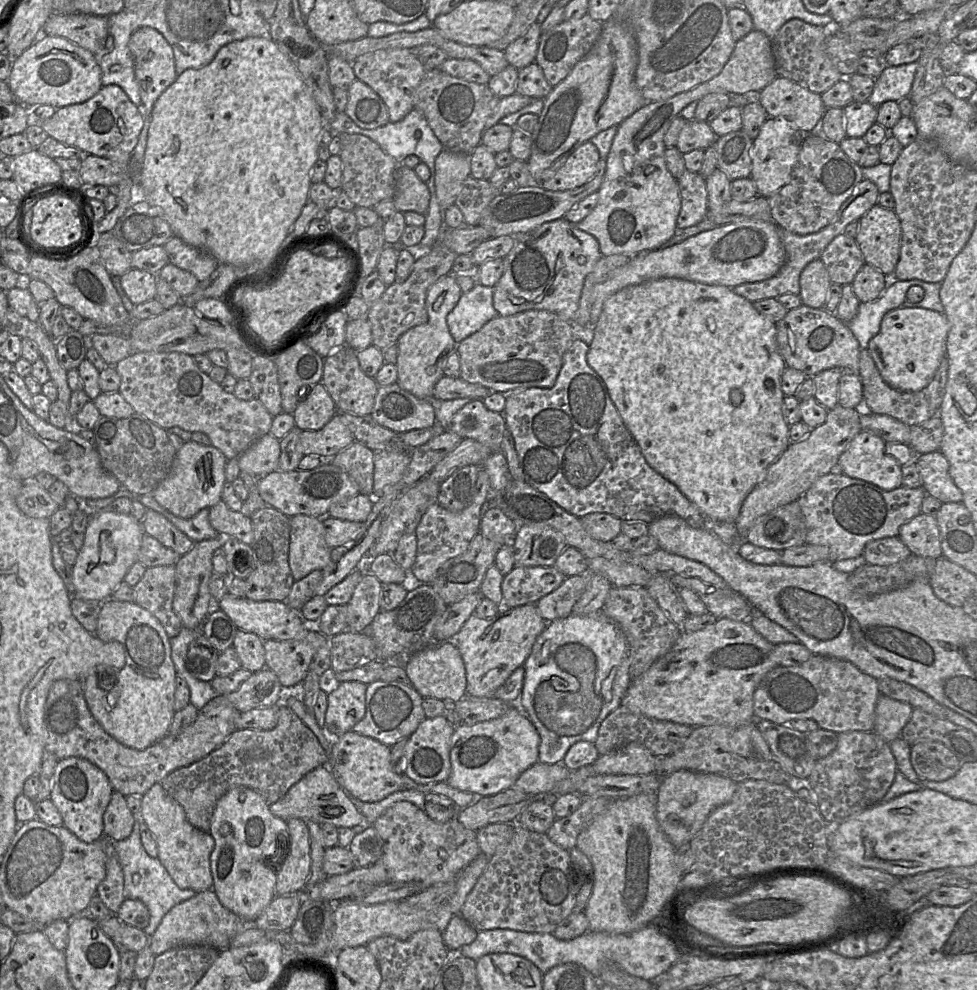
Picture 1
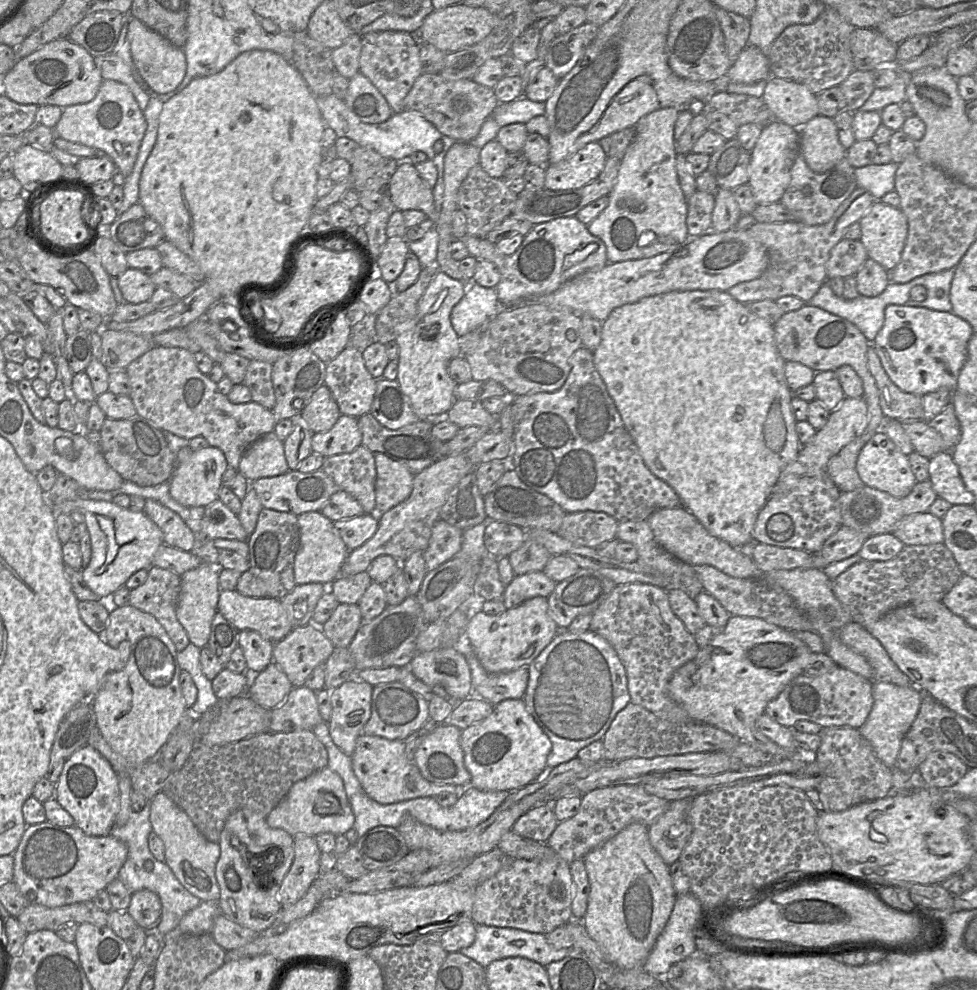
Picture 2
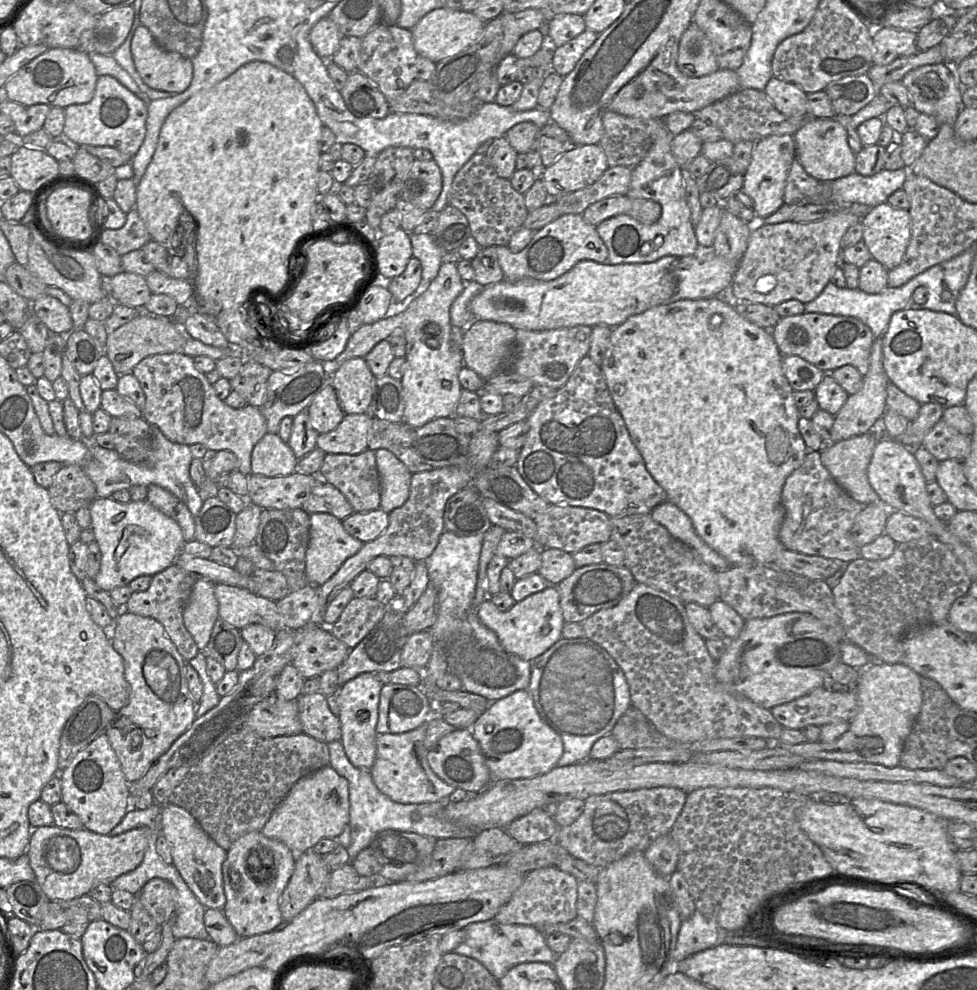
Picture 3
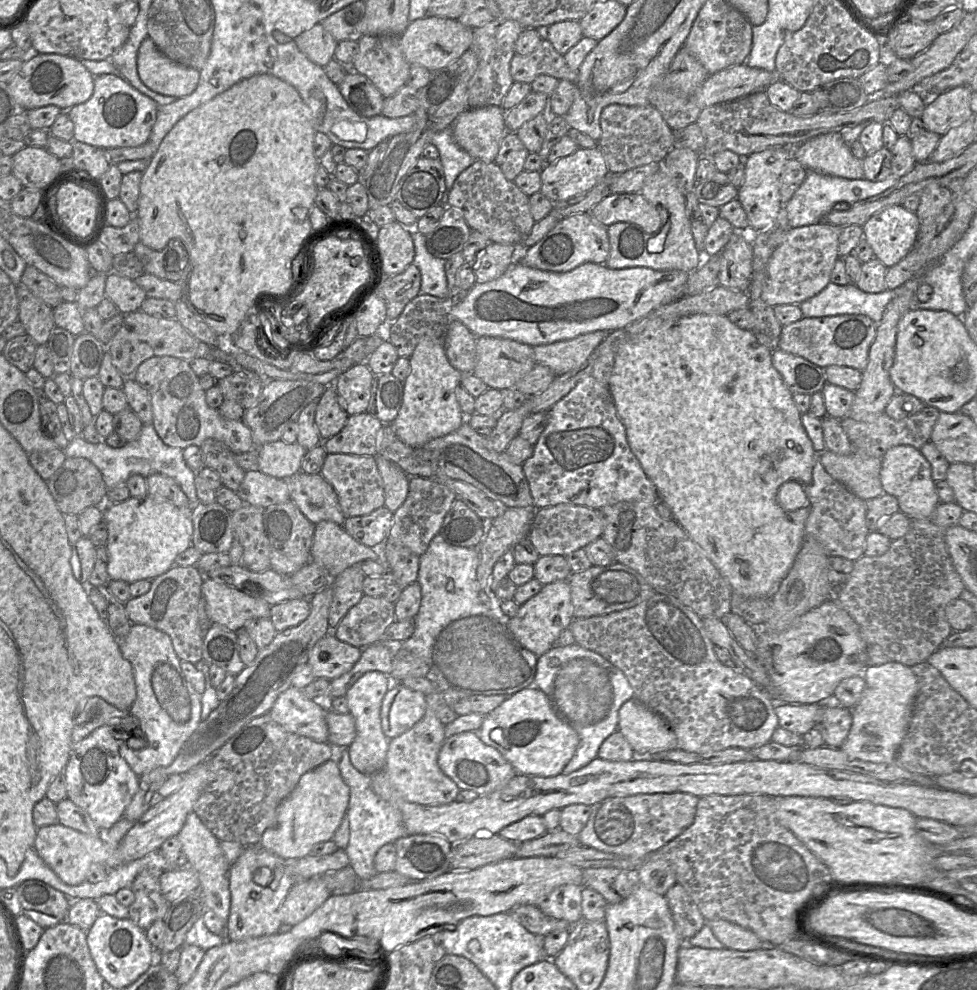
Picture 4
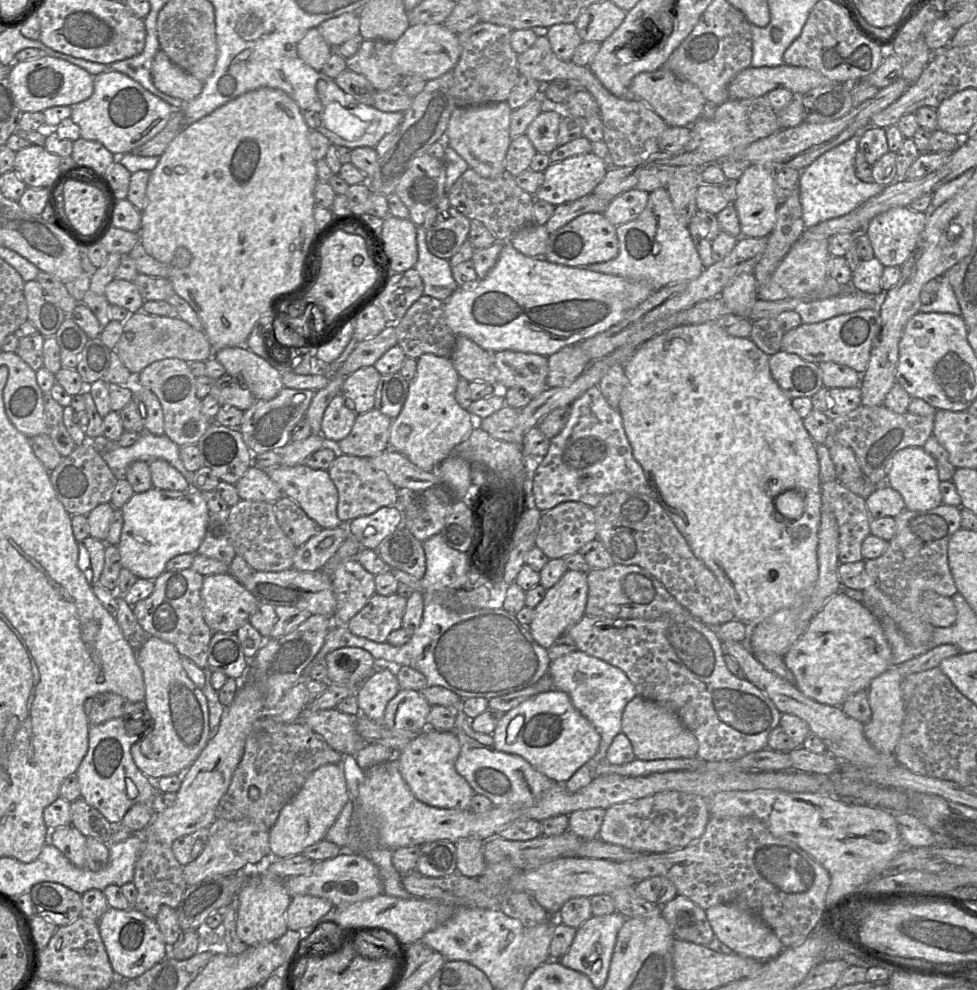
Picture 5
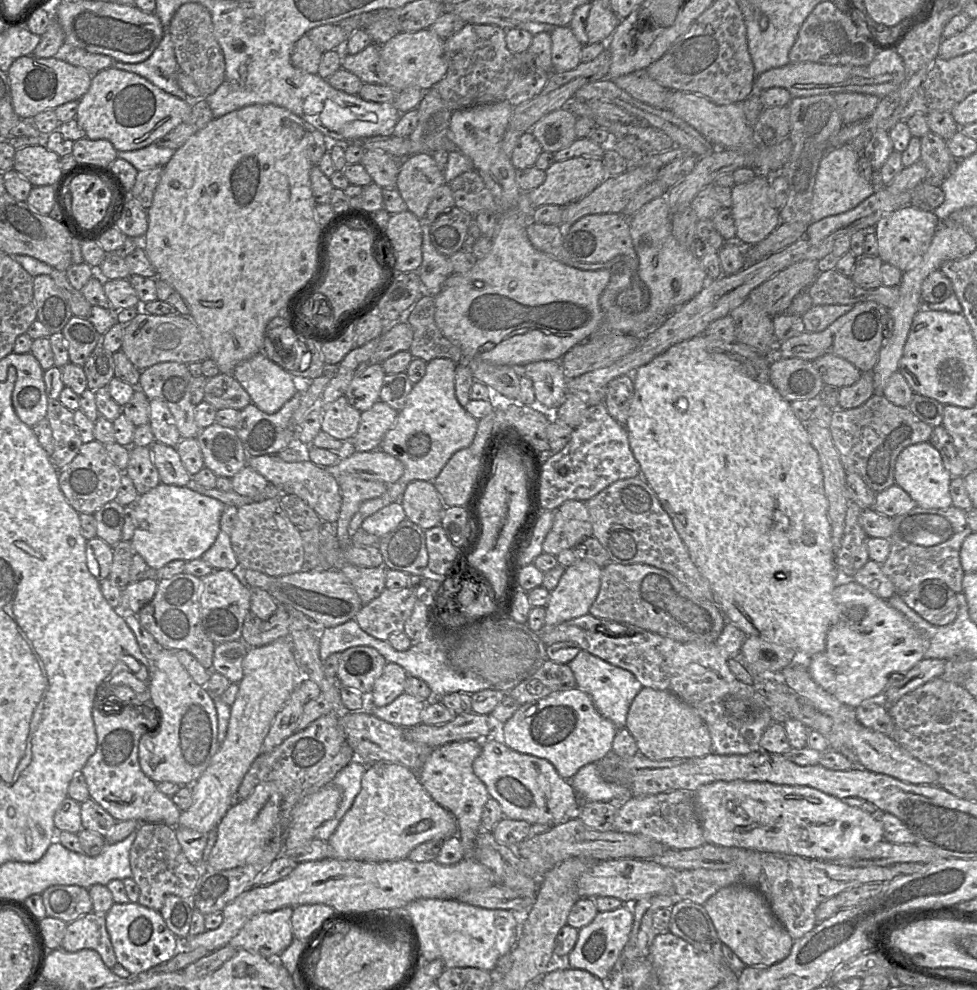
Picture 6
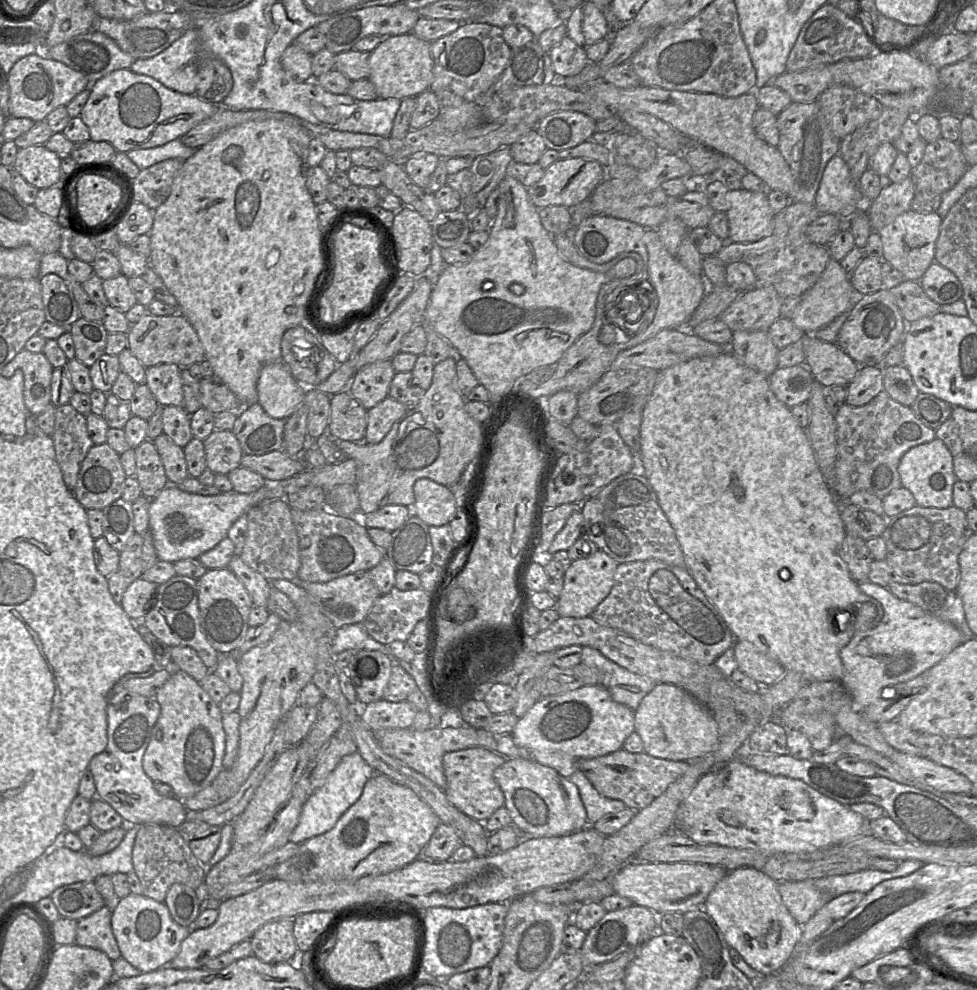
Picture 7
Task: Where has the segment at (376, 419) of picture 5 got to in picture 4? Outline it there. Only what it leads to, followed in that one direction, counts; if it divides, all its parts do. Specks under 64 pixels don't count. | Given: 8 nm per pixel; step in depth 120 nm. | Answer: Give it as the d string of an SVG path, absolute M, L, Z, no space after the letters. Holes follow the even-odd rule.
M368 412L351 415L340 432L322 442L323 447L328 454L376 456L376 438L383 425L375 415Z

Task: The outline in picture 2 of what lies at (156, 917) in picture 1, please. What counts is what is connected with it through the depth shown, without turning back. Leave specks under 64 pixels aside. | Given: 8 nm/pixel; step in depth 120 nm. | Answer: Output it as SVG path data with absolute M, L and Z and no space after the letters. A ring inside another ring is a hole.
M147 800L141 811L130 814L125 825L121 827L114 825L110 835L127 846L127 858L120 868L117 878L123 883L128 892L132 895L139 890L146 889L159 896L162 905L160 923L156 928L146 930L146 932L154 936L164 936L178 925L186 913L197 907L201 900L188 892L175 877L169 866L165 862L158 861L150 852L148 846L148 836L152 832L150 809L150 800Z

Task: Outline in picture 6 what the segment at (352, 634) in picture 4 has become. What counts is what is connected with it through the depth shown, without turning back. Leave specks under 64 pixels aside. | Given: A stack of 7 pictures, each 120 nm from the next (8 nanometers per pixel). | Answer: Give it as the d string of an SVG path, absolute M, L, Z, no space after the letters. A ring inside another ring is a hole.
M385 588L377 598L360 609L355 620L369 635L379 640L388 640L391 634L404 631L405 622L412 614L414 605L419 598L420 594L411 588L404 588L400 591Z

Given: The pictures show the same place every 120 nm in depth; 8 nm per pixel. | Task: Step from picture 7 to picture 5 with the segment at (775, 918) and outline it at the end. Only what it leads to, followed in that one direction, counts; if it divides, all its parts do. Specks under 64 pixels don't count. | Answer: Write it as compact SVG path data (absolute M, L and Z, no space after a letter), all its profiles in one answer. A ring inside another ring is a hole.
M722 903L705 910L714 935L734 953L760 961L777 957L784 946L776 934L755 914L742 905Z

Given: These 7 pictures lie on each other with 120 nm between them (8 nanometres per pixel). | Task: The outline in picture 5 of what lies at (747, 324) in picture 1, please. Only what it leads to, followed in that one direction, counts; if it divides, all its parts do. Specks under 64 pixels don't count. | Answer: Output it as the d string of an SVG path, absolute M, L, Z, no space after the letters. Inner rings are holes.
M705 322L702 324L693 325L681 325L671 328L659 335L652 337L640 345L634 352L634 354L625 362L624 372L627 378L627 383L622 391L618 410L621 414L623 426L628 437L629 443L632 447L633 456L643 468L646 478L648 480L651 490L654 492L654 497L664 508L666 513L671 518L674 525L686 539L694 555L715 575L720 585L722 586L726 596L728 597L734 612L734 619L741 621L748 626L757 625L764 620L770 618L777 611L781 609L790 608L798 599L804 598L812 590L818 579L818 531L821 522L821 482L820 482L820 466L817 456L816 445L811 439L809 433L803 425L803 419L798 415L796 410L792 406L790 399L779 387L777 382L773 379L769 368L769 356L760 350L754 342L748 338L733 337L727 334L722 328L720 328L715 322ZM786 490L798 490L804 496L804 511L802 515L794 520L788 520L782 517L776 510L774 500L775 498Z

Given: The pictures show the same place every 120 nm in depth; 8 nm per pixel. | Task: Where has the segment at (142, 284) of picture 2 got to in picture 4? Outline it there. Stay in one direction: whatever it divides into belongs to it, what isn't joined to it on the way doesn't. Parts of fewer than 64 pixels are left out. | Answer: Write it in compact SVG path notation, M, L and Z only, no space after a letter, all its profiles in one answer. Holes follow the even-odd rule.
M115 272L106 274L105 297L111 300L122 314L140 310L147 298L136 281Z

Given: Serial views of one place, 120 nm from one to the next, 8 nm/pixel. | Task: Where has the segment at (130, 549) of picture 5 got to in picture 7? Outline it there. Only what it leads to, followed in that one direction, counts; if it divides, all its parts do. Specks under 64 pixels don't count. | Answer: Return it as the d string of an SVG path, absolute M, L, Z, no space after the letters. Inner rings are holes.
M168 485L162 489L153 499L151 499L149 506L149 531L153 537L153 544L156 550L156 554L159 560L169 561L175 563L179 560L189 559L189 558L198 558L201 554L214 548L222 539L227 536L228 530L232 524L242 515L245 515L252 507L260 504L263 501L269 501L272 499L266 499L266 486L262 486L259 490L252 493L238 493L234 490L223 492L218 495L200 495L196 493L189 493L183 490L180 490L176 485Z

